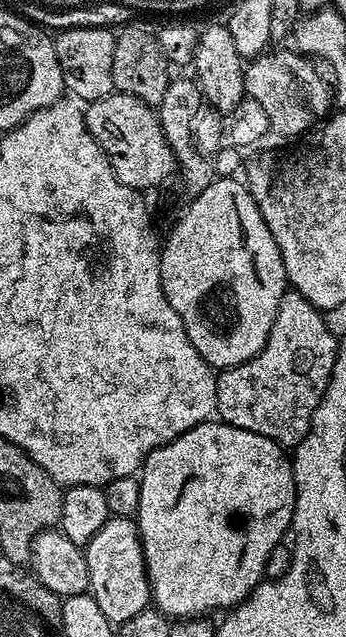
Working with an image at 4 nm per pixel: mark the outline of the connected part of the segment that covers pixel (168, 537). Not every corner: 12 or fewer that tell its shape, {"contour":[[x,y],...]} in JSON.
{"contour":[[208,420],[148,454],[171,620],[239,606],[295,516],[284,447]]}

